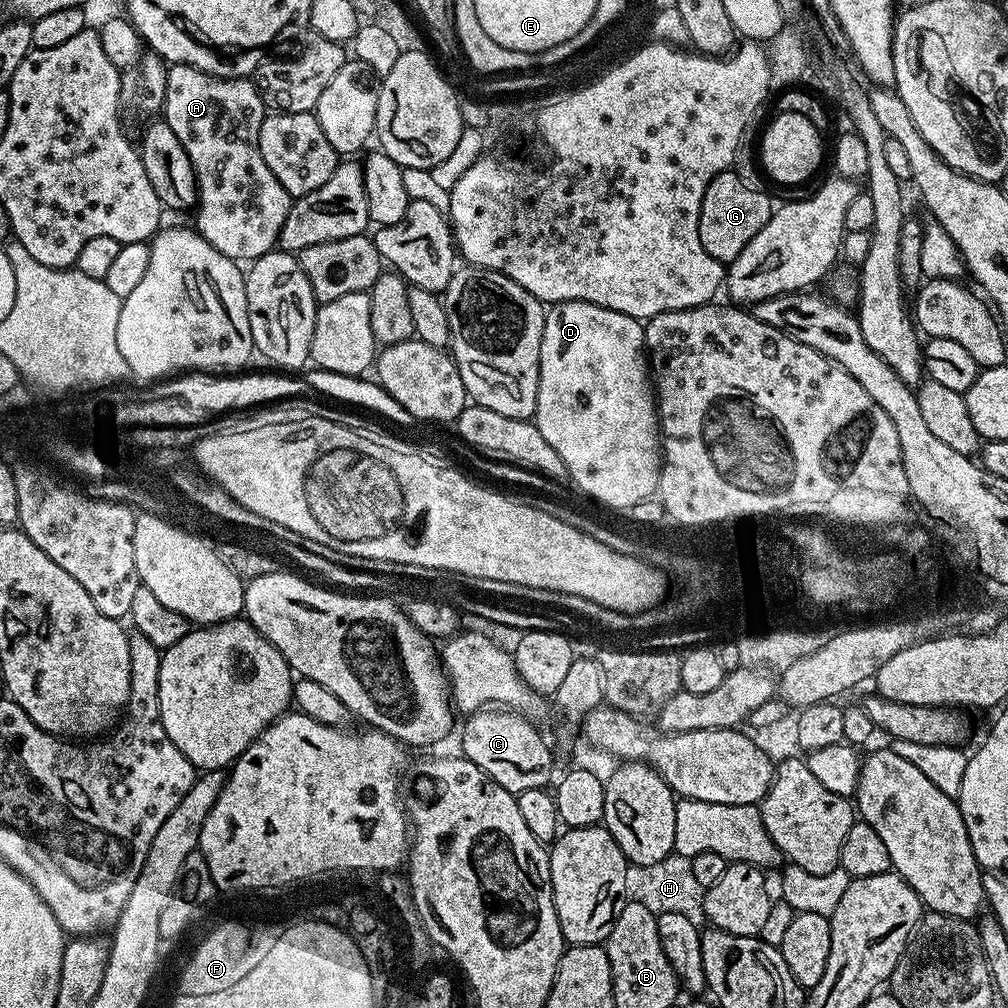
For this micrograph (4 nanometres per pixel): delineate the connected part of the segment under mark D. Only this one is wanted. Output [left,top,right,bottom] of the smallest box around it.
[534,300,662,510]

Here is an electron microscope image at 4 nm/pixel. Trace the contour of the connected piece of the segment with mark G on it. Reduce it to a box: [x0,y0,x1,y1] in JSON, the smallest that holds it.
[698,170,774,266]

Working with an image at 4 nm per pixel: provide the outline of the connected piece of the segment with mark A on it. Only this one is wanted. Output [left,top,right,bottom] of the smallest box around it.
[162,64,294,262]

